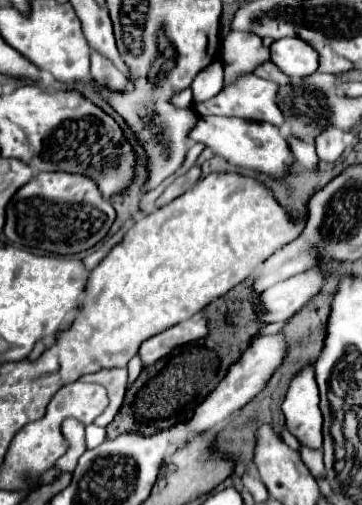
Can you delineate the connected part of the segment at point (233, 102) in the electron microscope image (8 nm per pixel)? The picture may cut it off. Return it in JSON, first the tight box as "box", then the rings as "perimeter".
{"box":[192,74,284,126],"perimeter":[[[247,74],[242,76],[240,80],[236,80],[236,84],[220,90],[220,94],[216,94],[214,98],[202,102],[202,104],[194,104],[192,108],[200,114],[200,116],[234,116],[236,118],[244,118],[244,120],[254,120],[254,122],[270,122],[274,126],[282,126],[284,124],[284,114],[278,108],[276,102],[278,96],[278,84],[257,77],[255,74]]]}

